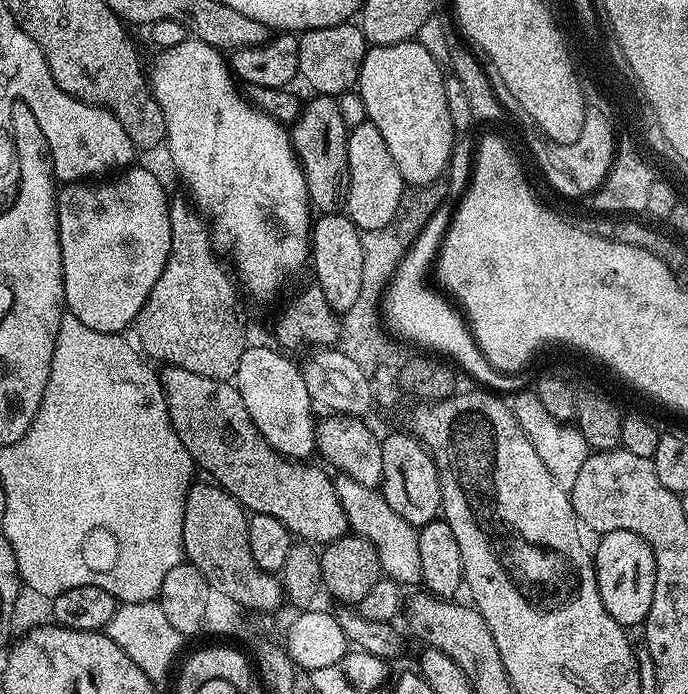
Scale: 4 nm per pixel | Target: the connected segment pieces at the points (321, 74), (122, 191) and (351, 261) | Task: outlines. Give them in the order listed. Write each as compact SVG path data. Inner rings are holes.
M345 22L338 26L315 28L303 33L299 41L298 76L313 88L313 93L339 98L343 92L351 92L357 87L364 55L370 47L359 23Z
M132 166L123 174L117 175L113 184L100 184L104 182L77 182L75 184L64 184L56 194L56 221L58 222L58 234L60 235L60 249L62 250L62 270L64 271L64 302L67 311L74 318L82 322L82 326L90 326L90 330L99 332L123 333L123 328L131 329L136 323L146 298L150 298L150 290L154 290L154 282L162 274L162 270L168 261L170 254L170 196L164 193L164 188L160 185L160 180L148 168L136 168Z
M320 214L310 229L310 268L316 271L315 287L326 294L326 302L337 314L354 306L362 288L362 246L360 229L344 214Z

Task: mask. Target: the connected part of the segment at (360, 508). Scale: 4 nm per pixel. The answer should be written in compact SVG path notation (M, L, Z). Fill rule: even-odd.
M343 474L335 477L338 502L342 502L342 510L347 527L355 535L366 538L378 550L378 562L381 573L387 579L396 581L401 586L421 583L420 563L418 562L418 530L406 518L394 514L379 491L362 486L354 478Z

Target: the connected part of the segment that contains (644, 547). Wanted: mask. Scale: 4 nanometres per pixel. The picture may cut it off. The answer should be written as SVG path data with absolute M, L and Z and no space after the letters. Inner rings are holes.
M630 530L606 532L599 540L600 545L594 548L594 563L602 606L606 606L610 618L614 618L619 624L643 625L654 597L656 578L656 559L650 546Z

